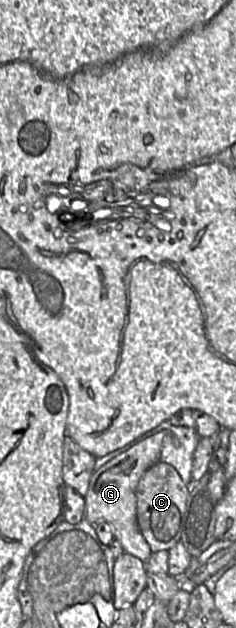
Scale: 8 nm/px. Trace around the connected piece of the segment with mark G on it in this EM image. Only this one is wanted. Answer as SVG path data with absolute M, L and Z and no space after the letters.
M165 431L156 433L146 439L141 440L137 444L130 447L125 452L117 455L116 457L109 460L107 463L102 465L100 468L94 470L87 490L85 498L85 519L91 523L96 524L98 522L107 522L111 525L113 530L114 538L117 539L124 551L132 556L135 556L141 559L143 562L146 562L151 554L151 548L142 533L140 532L138 523L137 523L137 499L136 499L136 488L139 483L139 480L143 474L155 463L160 460L162 441L166 435Z

